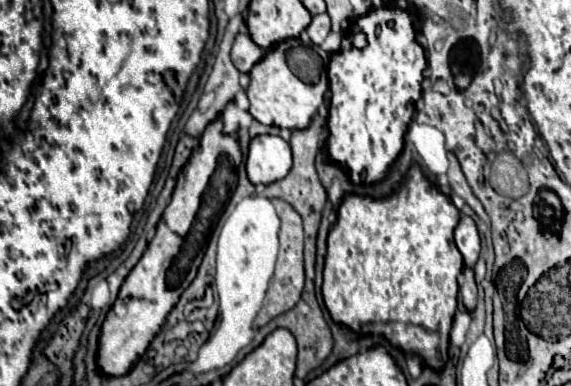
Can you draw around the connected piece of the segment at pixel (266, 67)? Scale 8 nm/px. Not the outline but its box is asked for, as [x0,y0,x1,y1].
[249,45,327,129]

